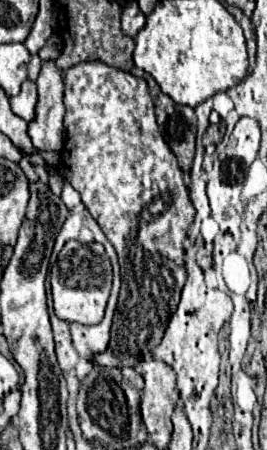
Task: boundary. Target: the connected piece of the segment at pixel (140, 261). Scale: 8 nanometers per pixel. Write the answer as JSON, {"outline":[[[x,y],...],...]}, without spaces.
{"outline":[[[100,61],[78,63],[64,73],[64,105],[66,147],[62,149],[62,165],[66,169],[58,171],[66,183],[80,191],[82,203],[114,245],[122,271],[122,289],[112,321],[110,343],[106,351],[92,355],[92,363],[98,367],[134,367],[162,341],[168,321],[178,307],[186,281],[182,243],[196,211],[184,187],[176,157],[158,131],[154,101],[144,79]]]}

